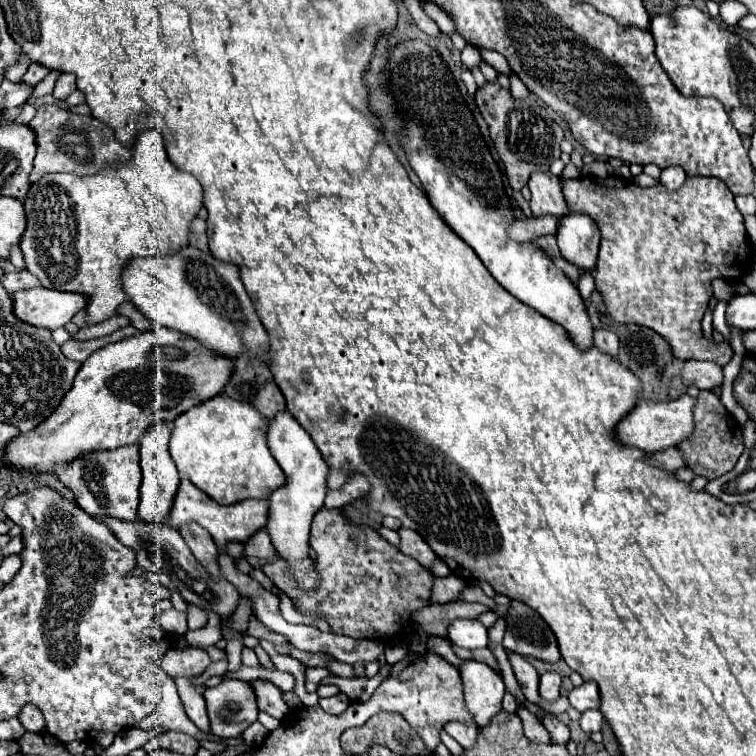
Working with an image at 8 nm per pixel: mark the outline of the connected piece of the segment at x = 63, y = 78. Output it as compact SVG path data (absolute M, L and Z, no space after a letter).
M71 73L59 75L57 77L57 83L55 83L55 89L53 89L53 97L55 99L65 99L73 91L75 91L75 77Z

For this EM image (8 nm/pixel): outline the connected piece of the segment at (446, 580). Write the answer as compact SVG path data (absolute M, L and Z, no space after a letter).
M433 575L433 595L431 603L449 603L459 597L467 581L460 577L437 577Z

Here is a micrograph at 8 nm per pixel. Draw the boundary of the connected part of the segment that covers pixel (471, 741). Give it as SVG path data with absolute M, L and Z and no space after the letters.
M449 721L445 725L445 731L453 737L464 749L471 749L475 745L477 728L475 725L466 725L461 721Z

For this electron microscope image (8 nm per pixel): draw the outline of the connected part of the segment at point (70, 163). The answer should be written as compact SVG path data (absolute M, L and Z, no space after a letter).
M43 105L37 109L37 115L29 123L29 127L35 133L35 145L37 155L33 163L33 171L29 175L29 183L33 185L47 173L79 173L95 175L101 173L107 165L115 165L115 161L129 161L131 151L125 149L113 135L113 129L109 125L105 127L93 127L93 117L73 115L67 109L61 109L57 105Z

